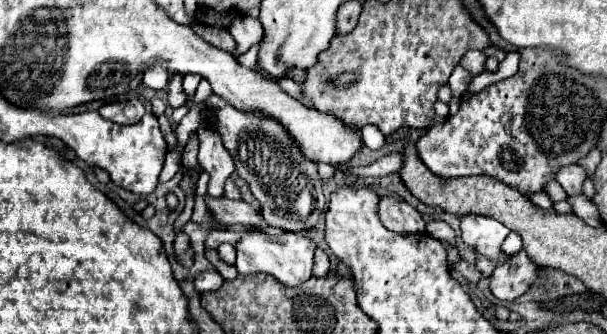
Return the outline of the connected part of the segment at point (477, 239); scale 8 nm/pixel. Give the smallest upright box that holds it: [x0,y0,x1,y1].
[462,216,510,260]

